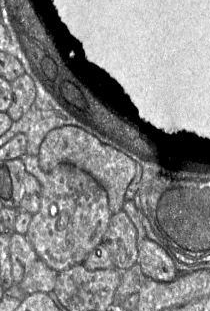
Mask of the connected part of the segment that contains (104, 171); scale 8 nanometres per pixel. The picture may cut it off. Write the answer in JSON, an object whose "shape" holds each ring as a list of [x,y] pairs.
{"shape":[[[71,126],[55,128],[47,133],[38,154],[39,166],[50,172],[60,164],[72,165],[90,175],[106,192],[111,214],[122,211],[125,191],[135,175],[135,162],[120,151],[102,144],[94,136]]]}

